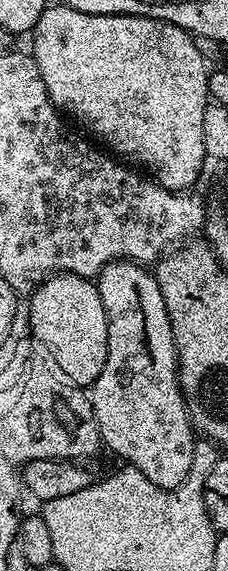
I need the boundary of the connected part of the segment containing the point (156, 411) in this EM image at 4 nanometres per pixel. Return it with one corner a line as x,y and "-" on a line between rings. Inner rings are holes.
129,259
106,263
98,273
97,286
107,318
107,356
105,369
101,369
97,381
90,384
89,398
102,446
120,455
124,464
145,473
153,485
174,491
185,477
189,477
197,436
179,388
179,358
175,352
169,313
165,309
165,297
161,297
154,274
146,266

